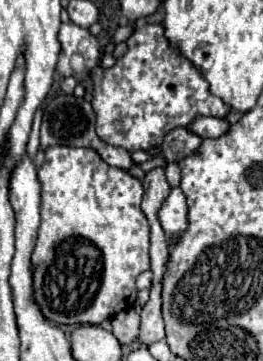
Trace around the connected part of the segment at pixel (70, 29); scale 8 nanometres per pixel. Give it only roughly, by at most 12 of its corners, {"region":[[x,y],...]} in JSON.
{"region":[[61,24],[57,72],[75,76],[73,54],[83,56],[87,70],[101,60],[97,38],[77,24]]}

